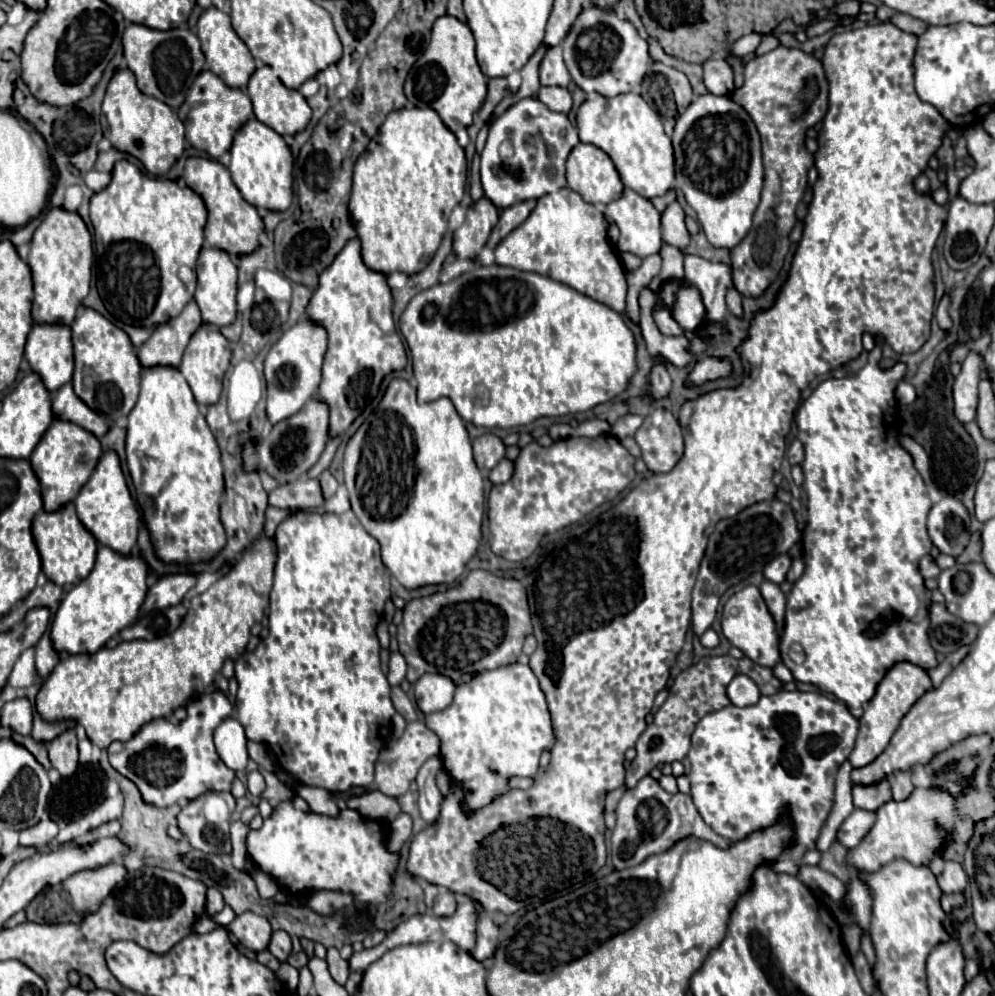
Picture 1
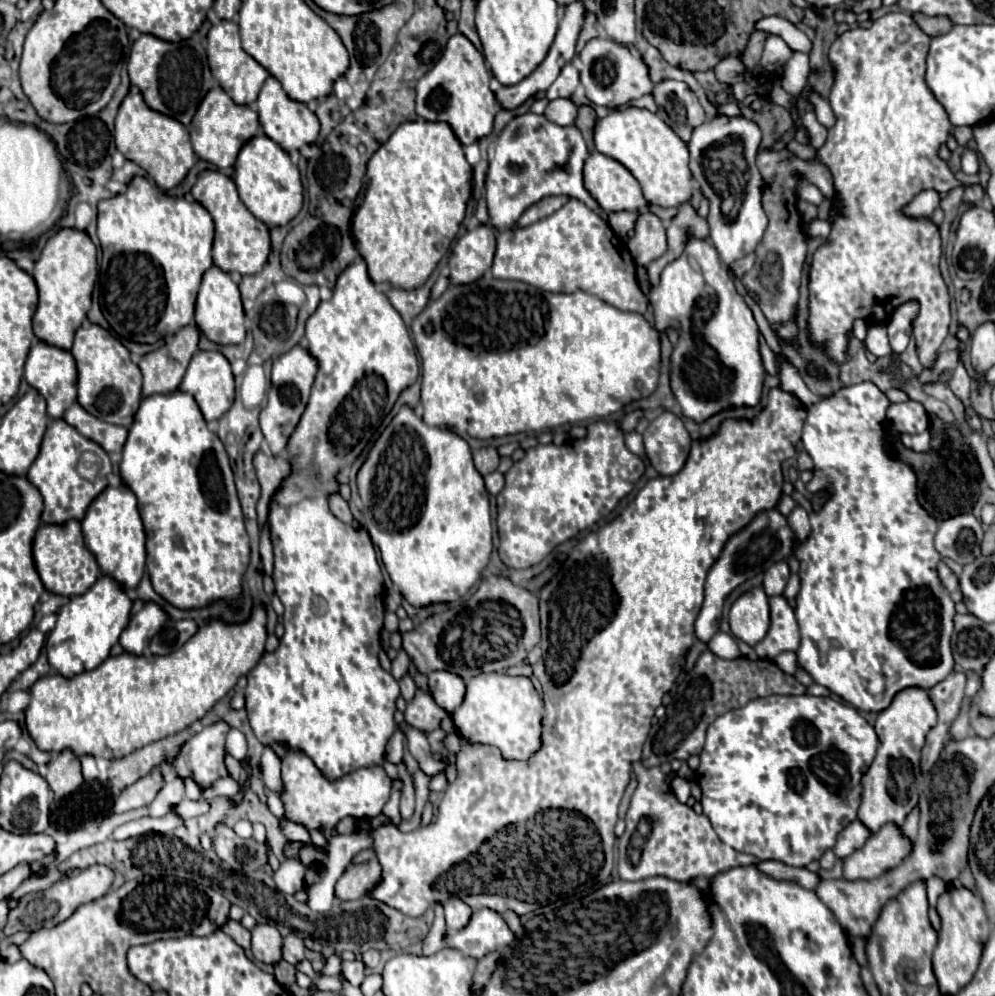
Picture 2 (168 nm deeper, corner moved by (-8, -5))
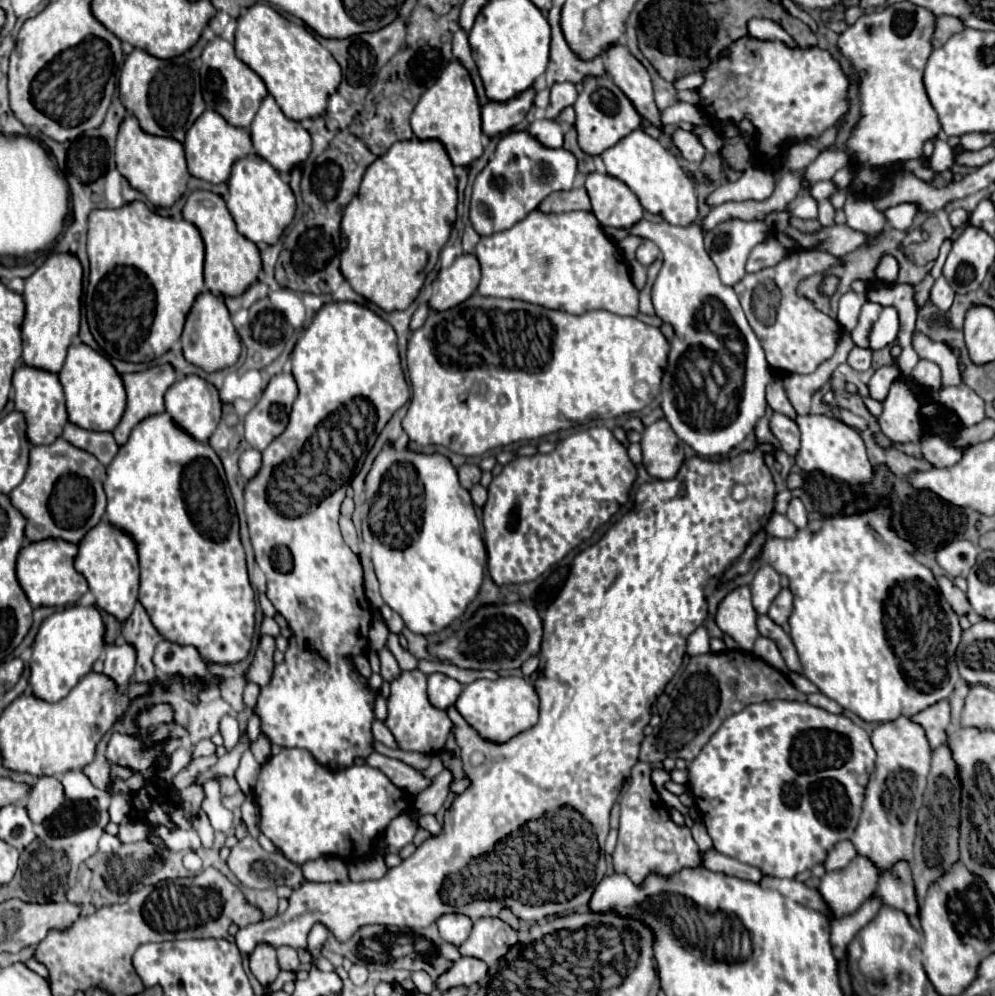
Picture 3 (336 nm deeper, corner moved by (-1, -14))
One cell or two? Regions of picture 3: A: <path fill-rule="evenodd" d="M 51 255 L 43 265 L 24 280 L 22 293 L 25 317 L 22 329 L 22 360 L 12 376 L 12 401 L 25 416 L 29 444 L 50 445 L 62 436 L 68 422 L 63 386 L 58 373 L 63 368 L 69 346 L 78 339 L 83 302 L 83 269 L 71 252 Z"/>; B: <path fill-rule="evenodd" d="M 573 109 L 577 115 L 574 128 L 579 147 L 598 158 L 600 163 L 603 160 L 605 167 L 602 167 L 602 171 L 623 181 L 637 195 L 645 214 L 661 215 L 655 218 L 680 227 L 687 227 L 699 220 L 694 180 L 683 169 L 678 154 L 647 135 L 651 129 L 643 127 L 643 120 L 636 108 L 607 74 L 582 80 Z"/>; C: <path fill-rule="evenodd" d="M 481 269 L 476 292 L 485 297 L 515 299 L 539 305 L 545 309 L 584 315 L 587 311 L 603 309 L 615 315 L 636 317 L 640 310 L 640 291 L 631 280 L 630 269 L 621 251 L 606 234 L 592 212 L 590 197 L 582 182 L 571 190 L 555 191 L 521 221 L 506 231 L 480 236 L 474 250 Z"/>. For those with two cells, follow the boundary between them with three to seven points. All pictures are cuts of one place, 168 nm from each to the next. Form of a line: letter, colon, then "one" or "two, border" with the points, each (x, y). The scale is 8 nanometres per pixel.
A: two, border (21, 362), (39, 368), (57, 374)
B: two, border (647, 132), (639, 129), (632, 130), (618, 142), (607, 148), (598, 158)
C: two, border (538, 208), (544, 212), (561, 212), (577, 209), (591, 212)

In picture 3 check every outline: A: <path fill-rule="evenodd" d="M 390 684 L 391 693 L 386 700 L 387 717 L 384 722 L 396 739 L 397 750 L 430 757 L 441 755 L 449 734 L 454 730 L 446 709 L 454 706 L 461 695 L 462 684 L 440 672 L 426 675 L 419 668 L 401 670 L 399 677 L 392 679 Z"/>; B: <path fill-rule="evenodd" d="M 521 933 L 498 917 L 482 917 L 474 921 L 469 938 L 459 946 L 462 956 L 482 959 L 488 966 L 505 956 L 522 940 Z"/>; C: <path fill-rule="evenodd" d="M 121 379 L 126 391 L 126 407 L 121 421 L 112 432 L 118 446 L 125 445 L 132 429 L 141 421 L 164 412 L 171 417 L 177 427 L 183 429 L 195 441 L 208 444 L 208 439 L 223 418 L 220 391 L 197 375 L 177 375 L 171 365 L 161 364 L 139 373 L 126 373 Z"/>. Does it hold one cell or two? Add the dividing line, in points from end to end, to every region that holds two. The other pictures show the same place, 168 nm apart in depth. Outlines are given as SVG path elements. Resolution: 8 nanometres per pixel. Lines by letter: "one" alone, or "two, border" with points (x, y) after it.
A: two, border (427, 675), (426, 693), (428, 700), (434, 706), (445, 710)
B: one
C: two, border (179, 376), (164, 392), (163, 406), (165, 411)

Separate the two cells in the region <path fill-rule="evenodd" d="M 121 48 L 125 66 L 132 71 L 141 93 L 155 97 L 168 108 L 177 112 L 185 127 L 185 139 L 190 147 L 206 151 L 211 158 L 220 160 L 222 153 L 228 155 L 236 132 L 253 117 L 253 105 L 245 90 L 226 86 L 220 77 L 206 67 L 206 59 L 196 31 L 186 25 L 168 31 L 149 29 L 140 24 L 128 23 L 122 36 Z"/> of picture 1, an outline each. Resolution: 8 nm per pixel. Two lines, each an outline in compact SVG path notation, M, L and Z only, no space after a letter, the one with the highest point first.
M128 23L122 36L121 48L125 66L132 71L141 93L155 97L168 108L178 112L184 103L188 90L199 73L206 68L206 59L196 31L186 25L168 31L149 29L140 24Z
M206 67L196 76L177 114L185 127L188 145L220 160L222 153L228 155L236 132L253 117L253 105L245 90L226 86Z

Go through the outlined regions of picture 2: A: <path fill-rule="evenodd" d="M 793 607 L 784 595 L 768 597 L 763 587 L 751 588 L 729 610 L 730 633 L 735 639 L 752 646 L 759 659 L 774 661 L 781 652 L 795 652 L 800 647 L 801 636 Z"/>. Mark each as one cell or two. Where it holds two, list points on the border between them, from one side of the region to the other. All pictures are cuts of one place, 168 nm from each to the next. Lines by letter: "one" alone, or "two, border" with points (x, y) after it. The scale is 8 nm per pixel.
A: two, border (769, 597), (769, 628), (761, 640), (752, 646)

